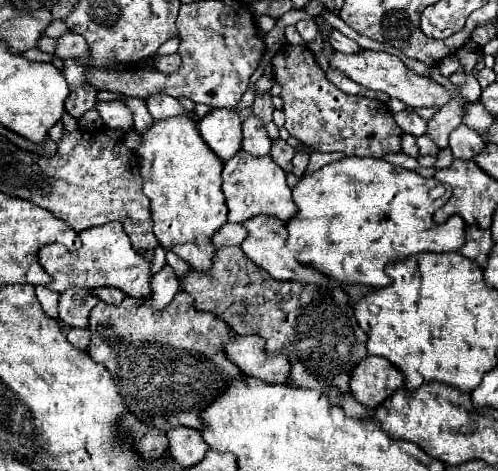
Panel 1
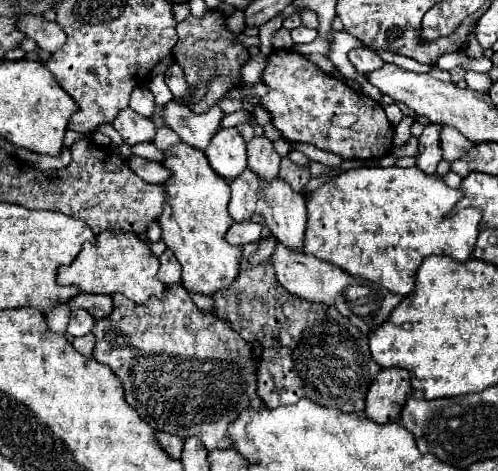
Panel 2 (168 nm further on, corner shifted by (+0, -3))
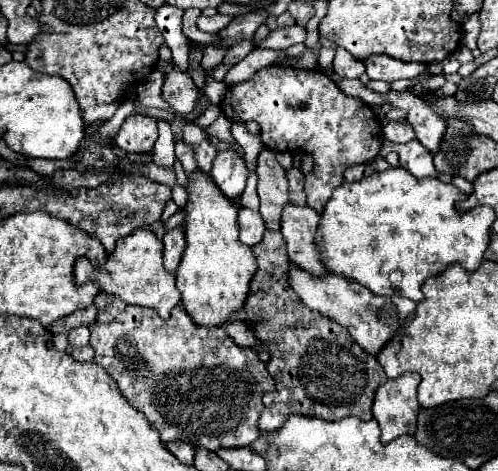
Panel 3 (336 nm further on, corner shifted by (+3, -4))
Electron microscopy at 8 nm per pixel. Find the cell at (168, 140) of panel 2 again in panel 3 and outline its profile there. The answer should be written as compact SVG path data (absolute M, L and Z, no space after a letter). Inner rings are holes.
M177 141L175 143L175 155L181 161L183 169L187 175L191 175L193 171L197 171L197 161L195 161L195 151L191 145L187 145L185 141Z

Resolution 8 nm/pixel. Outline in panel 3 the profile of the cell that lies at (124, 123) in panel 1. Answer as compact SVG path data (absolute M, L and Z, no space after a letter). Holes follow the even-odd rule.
M131 115L115 137L115 145L125 153L151 153L157 141L157 121L147 115Z

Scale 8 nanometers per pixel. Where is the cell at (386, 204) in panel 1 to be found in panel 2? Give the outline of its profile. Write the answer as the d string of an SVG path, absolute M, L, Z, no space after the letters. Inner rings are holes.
M354 168L346 170L326 184L306 194L308 208L308 226L304 234L304 252L312 254L320 260L332 262L344 272L352 276L362 276L372 282L380 282L380 286L388 288L394 294L408 294L414 288L414 274L422 262L422 258L432 254L446 254L458 262L466 262L472 256L480 210L466 208L458 214L450 214L454 204L462 198L460 190L448 188L442 178L428 176L418 168Z

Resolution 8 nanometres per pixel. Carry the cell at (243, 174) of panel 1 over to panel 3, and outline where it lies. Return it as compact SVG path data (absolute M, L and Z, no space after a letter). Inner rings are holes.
M299 205L285 207L281 219L281 233L287 241L287 253L291 261L315 277L323 277L329 273L315 241L319 221L321 215L317 215L317 211Z

